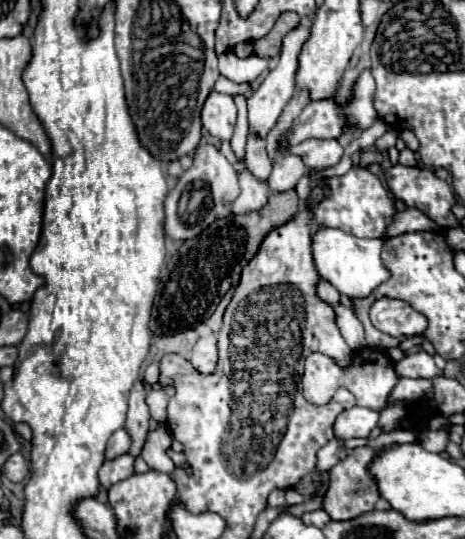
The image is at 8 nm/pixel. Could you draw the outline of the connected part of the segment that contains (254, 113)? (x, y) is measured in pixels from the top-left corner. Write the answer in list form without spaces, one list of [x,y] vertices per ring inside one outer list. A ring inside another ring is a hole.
[[[301,22],[297,28],[293,28],[293,32],[289,32],[289,34],[285,36],[285,40],[283,40],[283,50],[281,50],[281,60],[279,60],[277,68],[271,70],[271,72],[267,74],[267,78],[261,82],[259,90],[255,90],[255,92],[249,96],[247,106],[249,106],[249,128],[251,128],[251,132],[255,132],[255,134],[259,134],[259,136],[267,136],[267,132],[273,128],[273,124],[275,124],[277,118],[281,116],[285,104],[293,98],[293,94],[295,94],[295,90],[297,90],[297,88],[295,88],[295,74],[297,74],[297,64],[299,64],[297,56],[301,54],[301,48],[303,48],[305,40],[309,38],[309,34],[311,34],[309,26],[307,26],[305,22]]]

